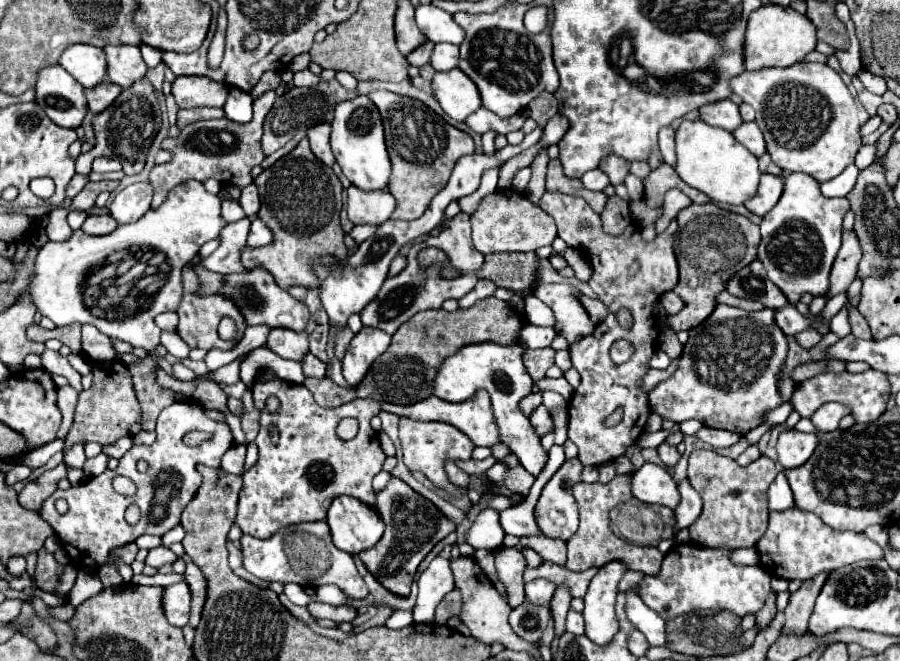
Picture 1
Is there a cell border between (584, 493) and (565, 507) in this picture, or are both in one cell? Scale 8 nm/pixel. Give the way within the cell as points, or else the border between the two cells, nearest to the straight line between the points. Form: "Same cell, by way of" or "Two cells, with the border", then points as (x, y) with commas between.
Two cells, with the border (566, 543), (577, 532), (580, 524), (579, 505), (576, 505), (572, 491), (579, 482), (582, 482)

